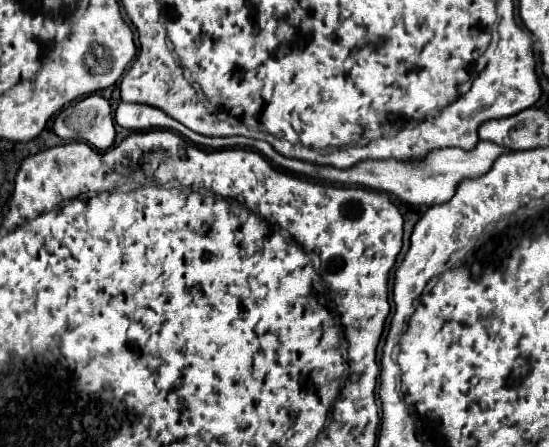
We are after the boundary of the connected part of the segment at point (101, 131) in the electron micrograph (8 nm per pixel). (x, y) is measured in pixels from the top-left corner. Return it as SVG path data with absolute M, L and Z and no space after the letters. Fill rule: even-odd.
M90 94L62 108L52 128L64 140L86 140L98 150L108 150L116 138L110 104L100 94Z

